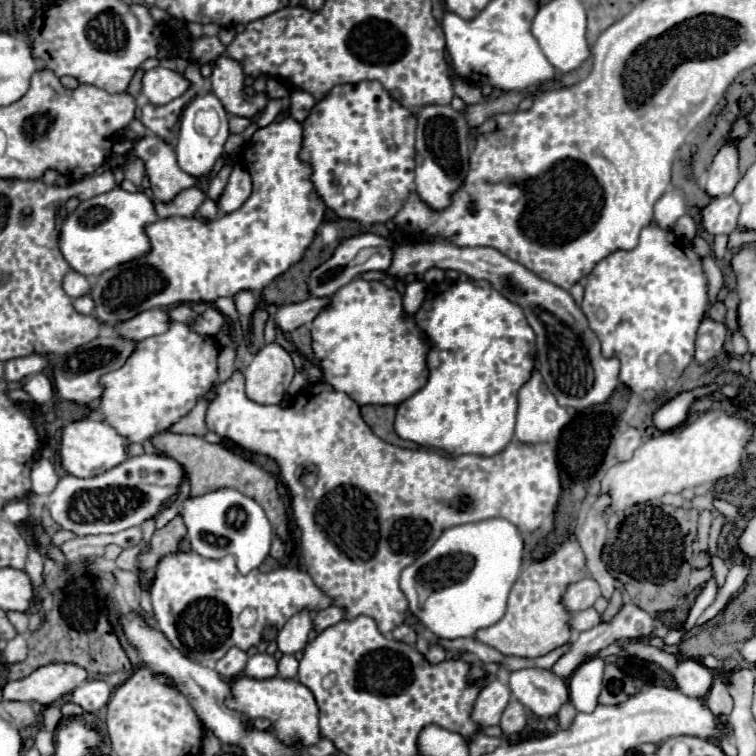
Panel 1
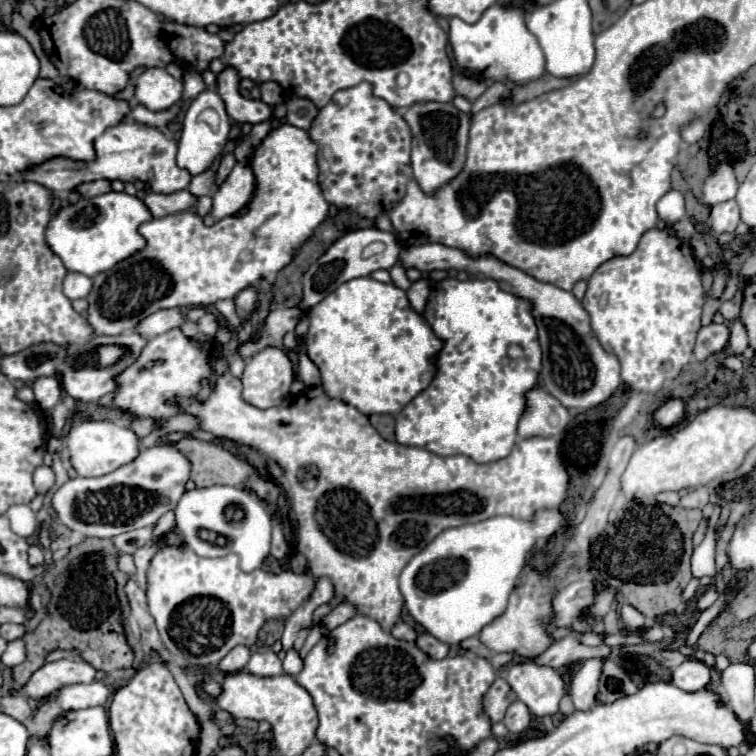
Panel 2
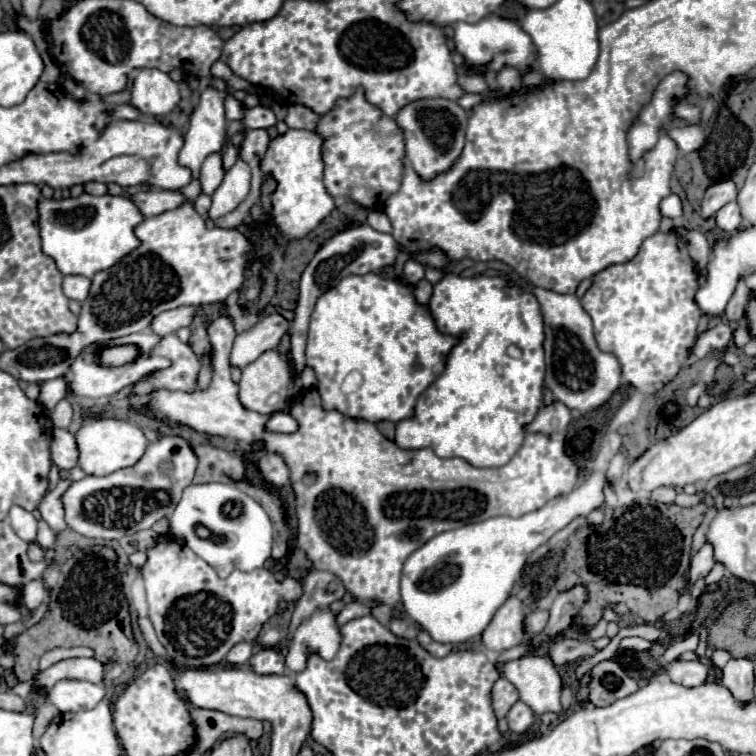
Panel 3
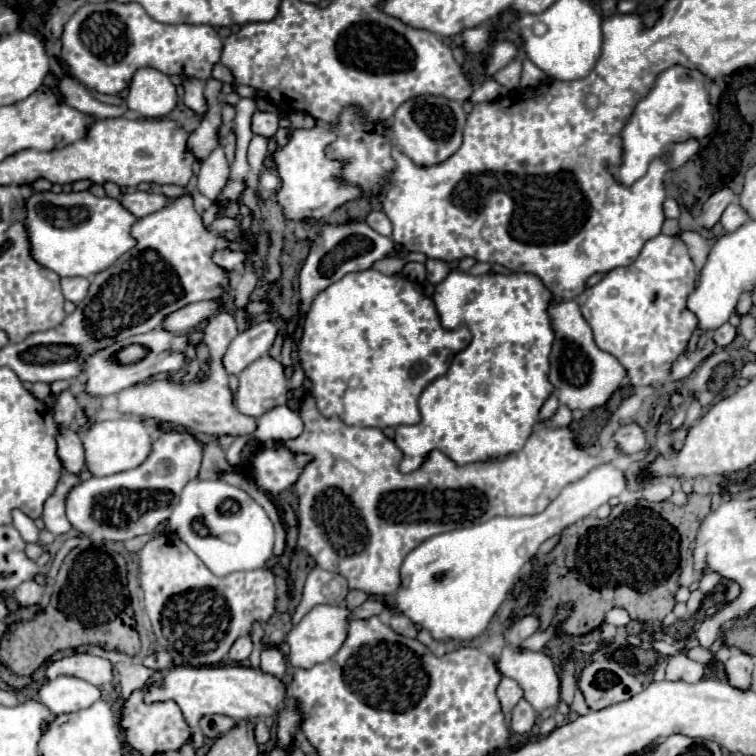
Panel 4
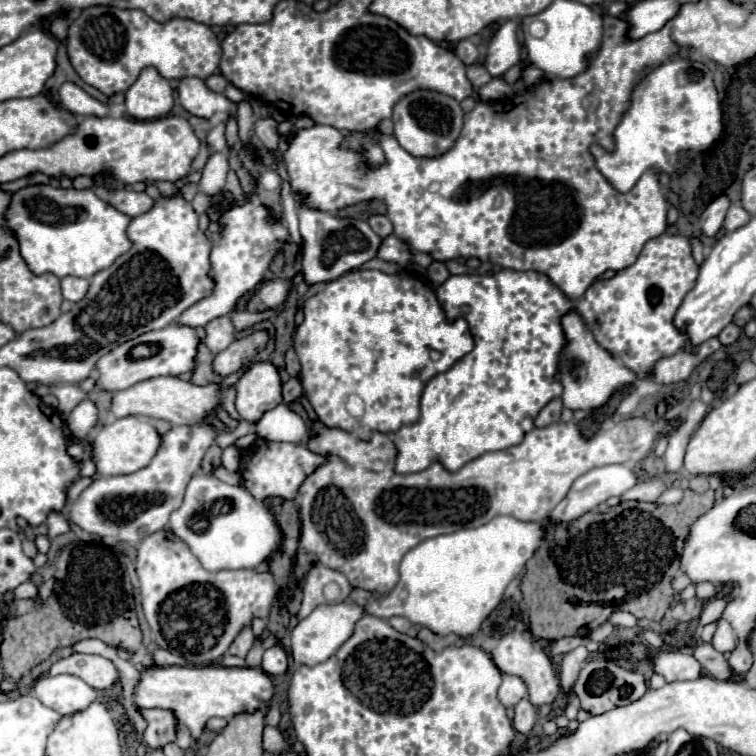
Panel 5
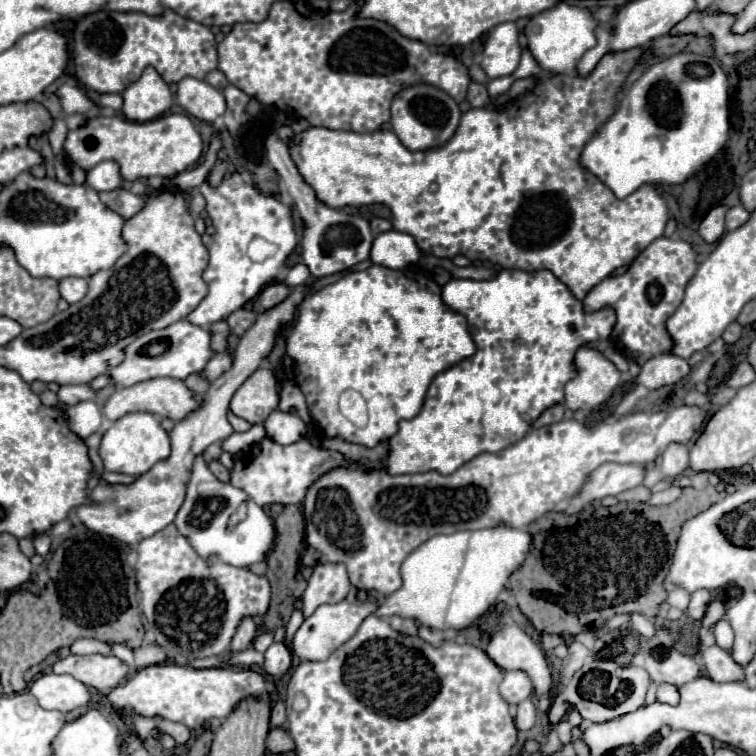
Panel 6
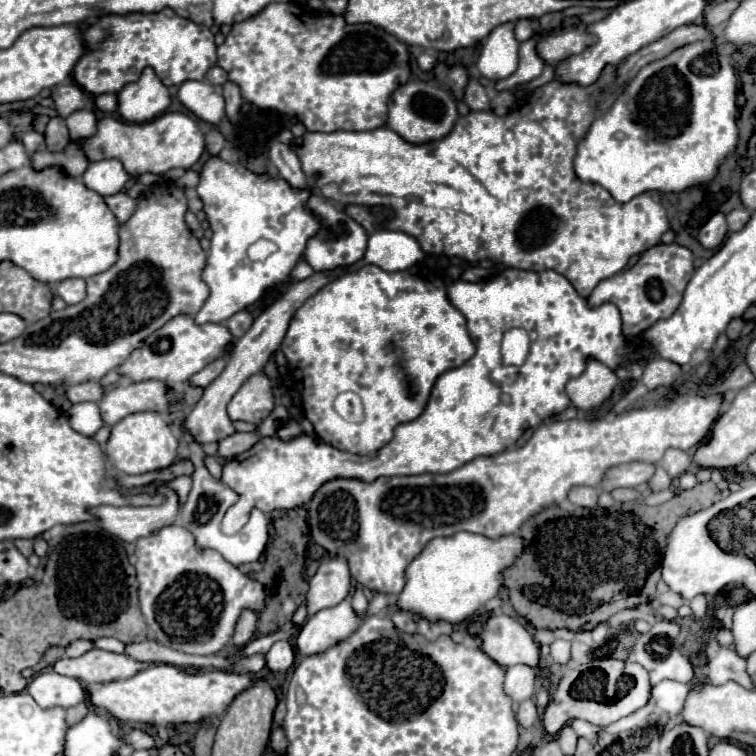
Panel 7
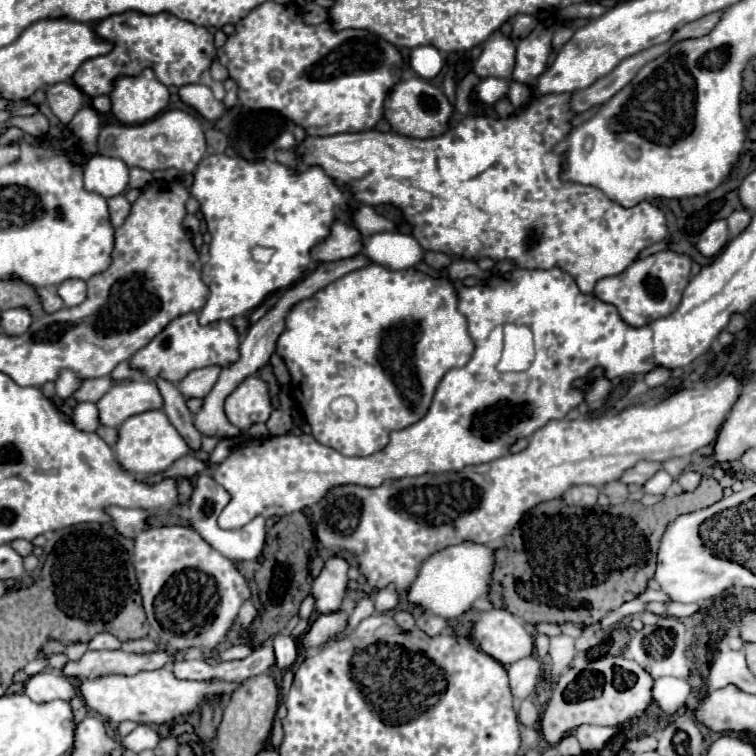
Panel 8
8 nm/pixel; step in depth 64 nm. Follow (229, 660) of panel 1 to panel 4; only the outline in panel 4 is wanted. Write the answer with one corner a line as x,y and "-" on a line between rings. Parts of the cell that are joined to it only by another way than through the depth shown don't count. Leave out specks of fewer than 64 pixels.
240,636
230,648
230,660
232,662
242,662
242,660
246,660
250,656
250,652
252,652
250,636

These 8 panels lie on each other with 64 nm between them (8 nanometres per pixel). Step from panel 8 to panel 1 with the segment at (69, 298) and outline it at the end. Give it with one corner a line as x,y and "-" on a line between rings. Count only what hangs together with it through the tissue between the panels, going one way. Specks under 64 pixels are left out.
70,270
70,272
64,276
64,292
66,292
70,298
84,296
84,294
90,292
90,280
88,280
84,274

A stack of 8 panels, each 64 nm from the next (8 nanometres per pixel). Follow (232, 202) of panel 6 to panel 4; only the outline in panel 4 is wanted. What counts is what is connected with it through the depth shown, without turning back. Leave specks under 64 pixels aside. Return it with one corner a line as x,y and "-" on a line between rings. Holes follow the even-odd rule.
220,250
214,254
214,262
230,272
236,272
240,274
244,270
244,250
238,250
238,252
232,252
232,250
-
212,300
212,302
196,302
196,304
188,304
172,314
168,314
162,322
162,328
166,332
188,332
190,328
198,326
202,320
212,318
220,308
220,302

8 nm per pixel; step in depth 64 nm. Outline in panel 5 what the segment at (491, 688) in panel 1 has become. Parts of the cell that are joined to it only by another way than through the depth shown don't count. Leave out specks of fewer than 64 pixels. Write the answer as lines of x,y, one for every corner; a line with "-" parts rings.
504,676
500,690
498,690
498,698
506,708
514,708
522,698
526,698
528,690
524,688
524,682
518,676

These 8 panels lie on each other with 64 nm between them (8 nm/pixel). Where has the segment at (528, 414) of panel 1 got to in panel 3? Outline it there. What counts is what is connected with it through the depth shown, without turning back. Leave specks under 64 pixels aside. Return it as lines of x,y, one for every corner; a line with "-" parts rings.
554,400
548,406
540,406
534,420
524,426
524,432
540,432
540,434
552,434
552,432
564,432
570,424
570,410

